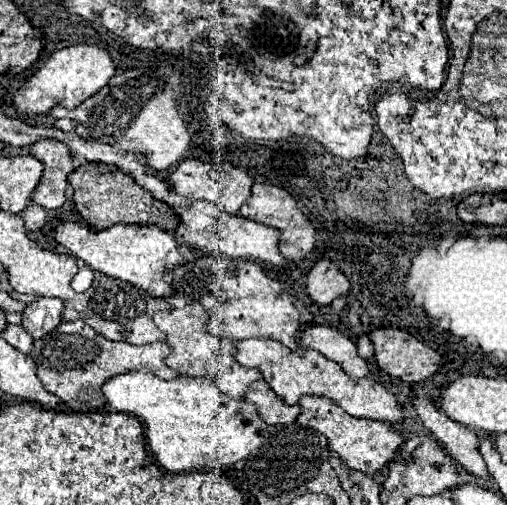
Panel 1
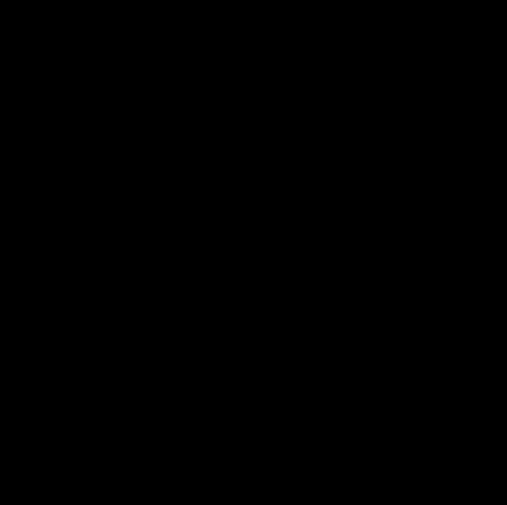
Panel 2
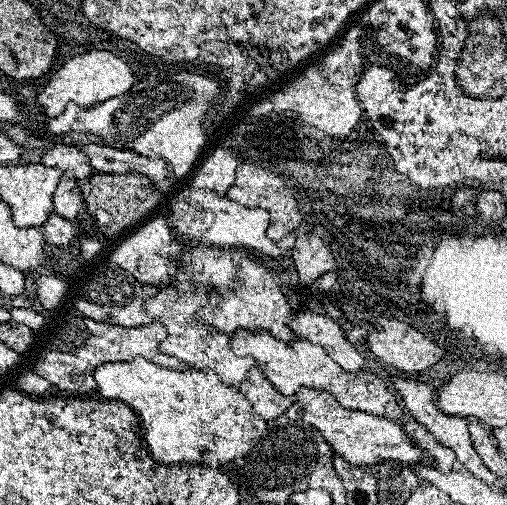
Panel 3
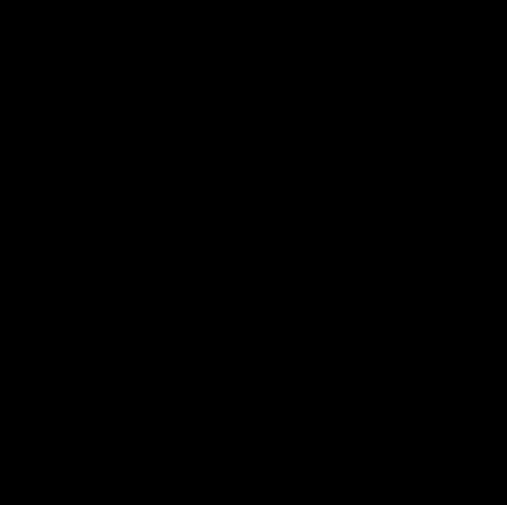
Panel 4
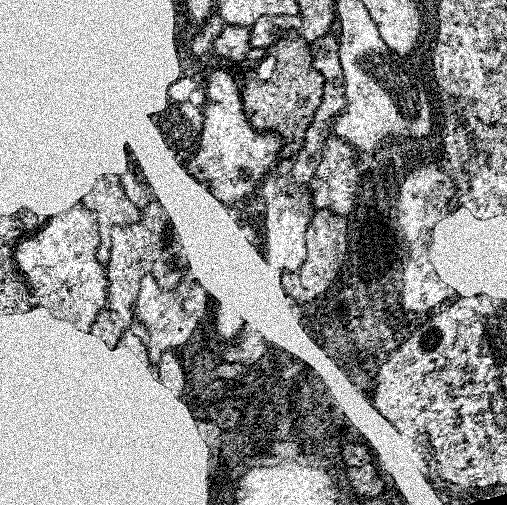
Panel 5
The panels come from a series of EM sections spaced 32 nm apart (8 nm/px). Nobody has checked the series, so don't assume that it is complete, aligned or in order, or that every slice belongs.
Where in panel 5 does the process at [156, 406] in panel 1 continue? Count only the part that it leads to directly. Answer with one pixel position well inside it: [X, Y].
[70, 284]

